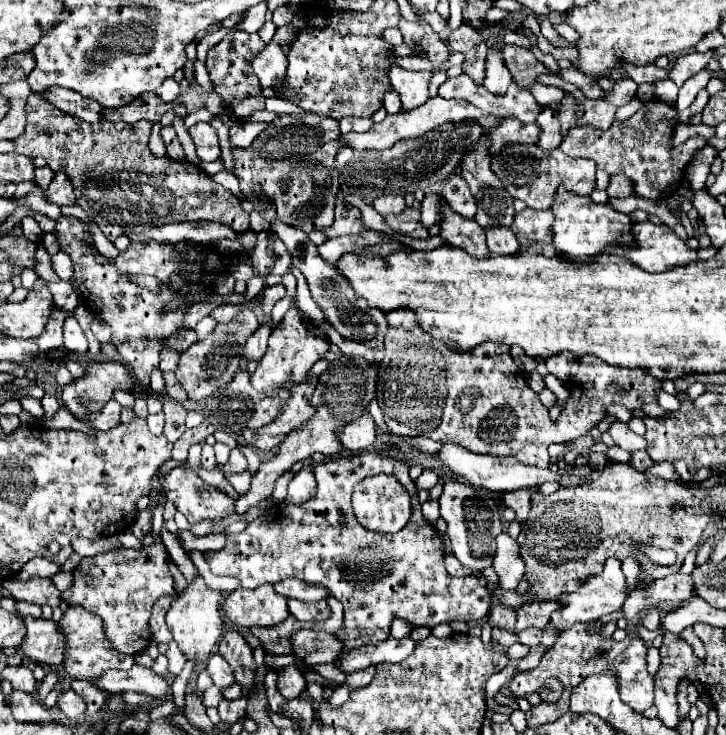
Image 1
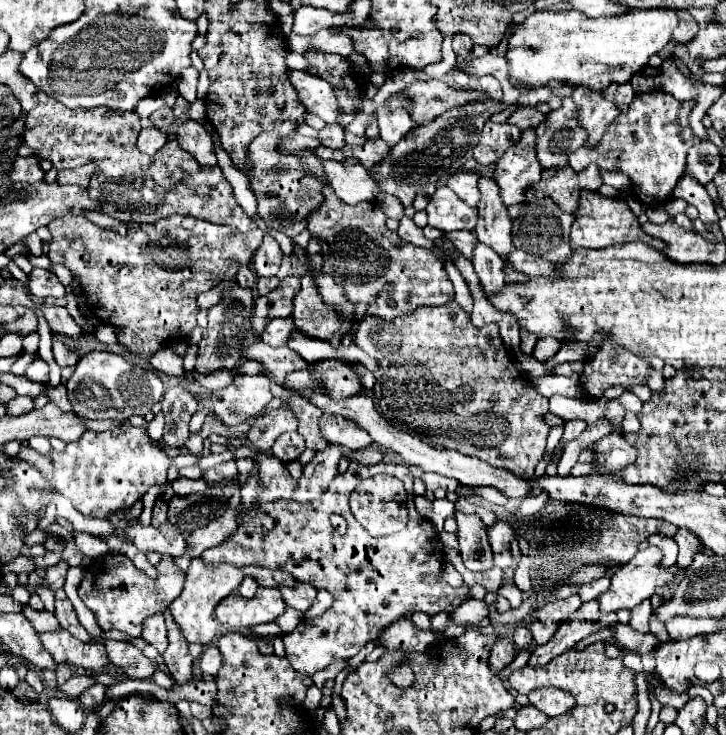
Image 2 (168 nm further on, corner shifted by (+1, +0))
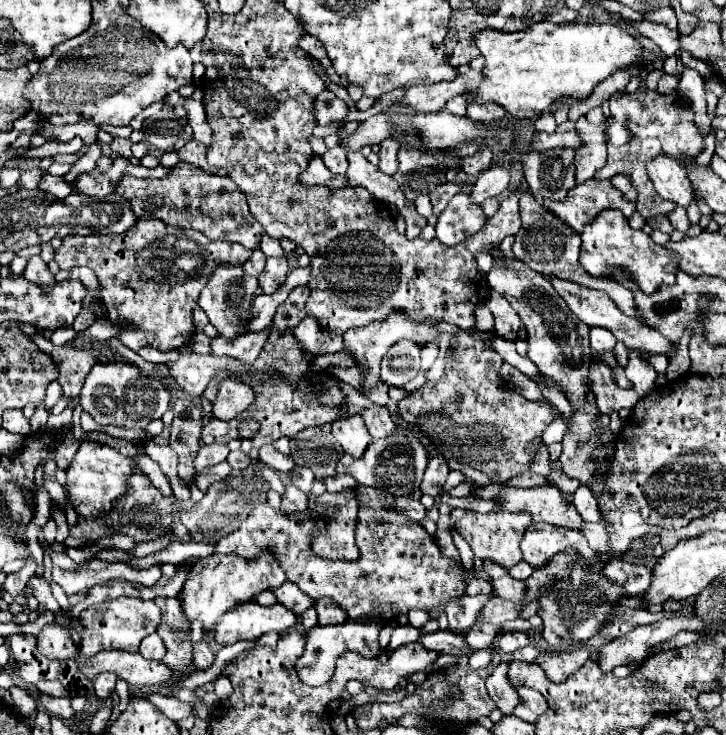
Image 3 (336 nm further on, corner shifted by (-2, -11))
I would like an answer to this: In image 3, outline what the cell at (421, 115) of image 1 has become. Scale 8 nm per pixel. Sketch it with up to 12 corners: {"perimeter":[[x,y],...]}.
{"perimeter":[[320,157],[300,173],[300,183],[344,187],[342,175],[332,175]]}

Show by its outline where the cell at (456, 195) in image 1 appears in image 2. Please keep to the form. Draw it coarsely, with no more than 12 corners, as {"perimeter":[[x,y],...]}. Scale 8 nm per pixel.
{"perimeter":[[457,172],[447,180],[465,204],[479,204],[475,172]]}

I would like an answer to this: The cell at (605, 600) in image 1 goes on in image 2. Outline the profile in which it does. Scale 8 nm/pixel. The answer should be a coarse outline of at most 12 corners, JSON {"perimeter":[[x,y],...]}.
{"perimeter":[[655,546],[619,566],[597,596],[601,614],[631,610],[671,582]]}

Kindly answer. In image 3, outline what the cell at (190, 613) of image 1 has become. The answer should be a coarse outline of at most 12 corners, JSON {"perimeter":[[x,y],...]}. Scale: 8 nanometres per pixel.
{"perimeter":[[198,559],[182,589],[190,621],[214,623],[286,581],[282,563]]}

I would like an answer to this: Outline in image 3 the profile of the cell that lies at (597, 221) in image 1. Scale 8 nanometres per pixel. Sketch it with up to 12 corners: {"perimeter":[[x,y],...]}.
{"perimeter":[[616,211],[582,233],[580,265],[620,269],[646,294],[676,283],[678,255]]}

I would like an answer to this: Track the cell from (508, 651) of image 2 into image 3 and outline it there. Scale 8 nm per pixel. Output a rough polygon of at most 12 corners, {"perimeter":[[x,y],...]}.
{"perimeter":[[498,665],[486,689],[502,715],[510,715],[518,693],[508,679],[508,667]]}

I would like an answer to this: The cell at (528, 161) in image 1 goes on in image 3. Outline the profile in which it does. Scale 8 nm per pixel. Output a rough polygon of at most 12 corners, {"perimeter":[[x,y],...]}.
{"perimeter":[[610,181],[576,185],[566,201],[544,201],[576,233],[602,209],[626,217],[636,201]]}

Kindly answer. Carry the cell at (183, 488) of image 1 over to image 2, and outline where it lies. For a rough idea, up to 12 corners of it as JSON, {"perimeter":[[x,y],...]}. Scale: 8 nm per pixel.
{"perimeter":[[177,478],[173,490],[177,496],[205,492],[203,480]]}

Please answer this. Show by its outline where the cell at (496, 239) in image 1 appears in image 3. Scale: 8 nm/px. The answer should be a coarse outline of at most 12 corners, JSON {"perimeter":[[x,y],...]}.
{"perimeter":[[550,277],[570,311],[616,335],[630,349],[674,357],[676,347],[626,317],[614,301]]}

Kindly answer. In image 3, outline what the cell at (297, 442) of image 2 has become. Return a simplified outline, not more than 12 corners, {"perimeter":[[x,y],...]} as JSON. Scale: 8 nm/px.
{"perimeter":[[294,467],[290,481],[310,495],[314,473],[310,467]]}

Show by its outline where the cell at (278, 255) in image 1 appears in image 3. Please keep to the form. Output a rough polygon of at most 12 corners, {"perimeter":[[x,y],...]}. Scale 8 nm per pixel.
{"perimeter":[[268,257],[260,289],[274,293],[288,275],[288,259]]}

